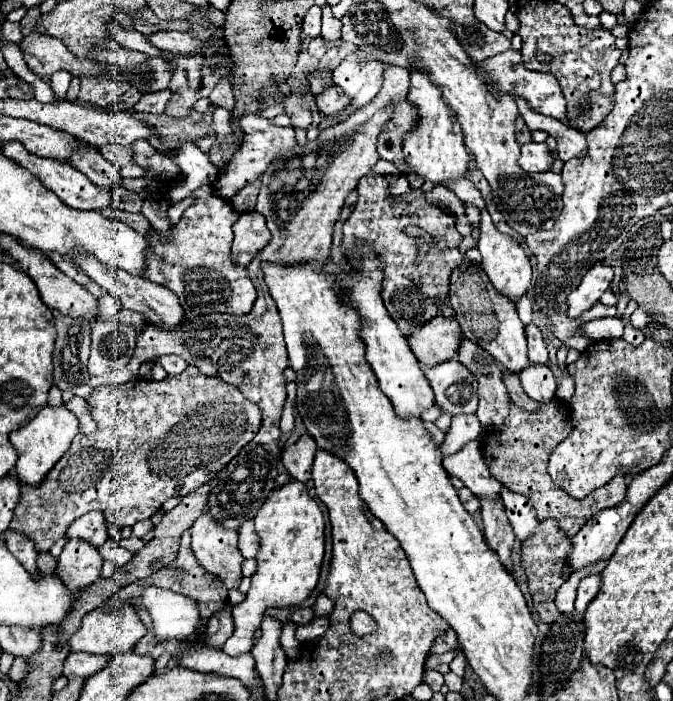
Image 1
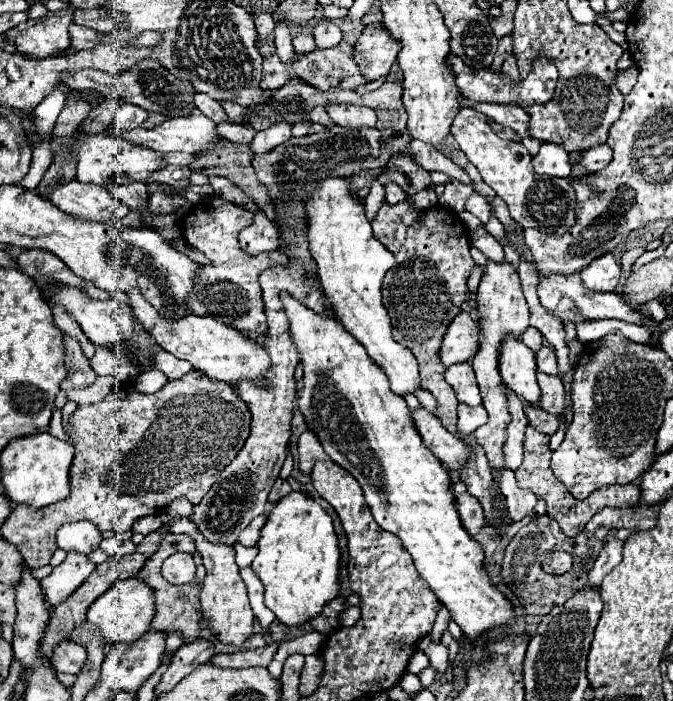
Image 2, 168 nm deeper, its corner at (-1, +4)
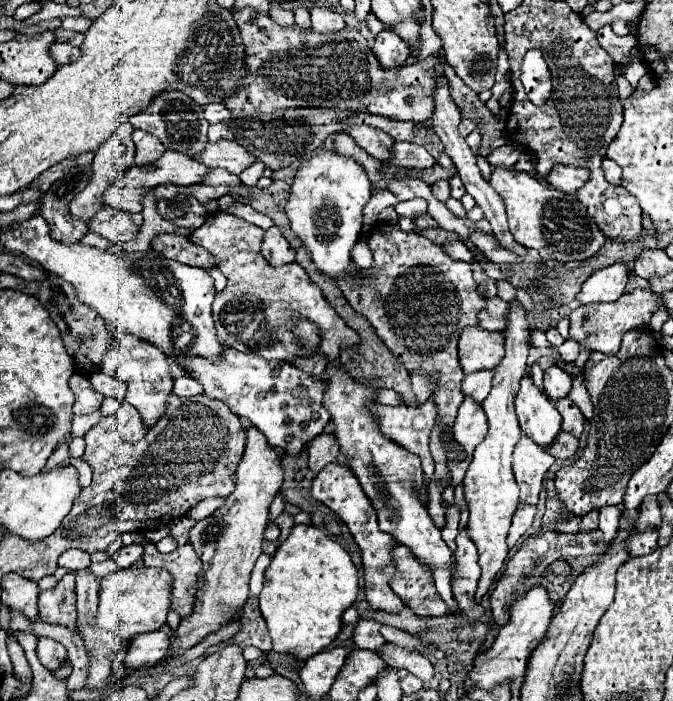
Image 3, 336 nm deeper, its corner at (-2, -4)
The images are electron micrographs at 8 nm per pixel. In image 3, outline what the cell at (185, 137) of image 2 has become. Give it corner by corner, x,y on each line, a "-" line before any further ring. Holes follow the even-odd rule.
208,142
206,152
202,152
202,156
196,156
196,160
200,160
202,164
210,166
210,168
224,168
232,174
242,174
248,166
252,166
258,158
250,152
246,152
246,148
242,148
240,144
234,142

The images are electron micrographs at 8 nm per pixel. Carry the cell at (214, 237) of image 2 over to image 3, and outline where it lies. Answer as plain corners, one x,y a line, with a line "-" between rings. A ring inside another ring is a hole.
226,212
208,216
202,228
196,228
190,236
192,244
210,250
218,258
218,262
222,264
220,272
228,278
226,290
216,294
214,300
214,320
222,344
236,348
238,352
260,352
266,360
292,362
302,354
300,338
294,334
292,326
292,320
300,318
306,318
318,328
320,344
314,354
336,360
340,358
342,348
360,344
358,334
354,334
332,310
320,288
308,278
306,270
300,264
293,262
288,266
274,268
262,258
262,238
262,228

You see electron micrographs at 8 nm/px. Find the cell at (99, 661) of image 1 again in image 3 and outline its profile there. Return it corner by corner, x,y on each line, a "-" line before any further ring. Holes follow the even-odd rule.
38,638
36,654
38,654
38,660
42,662
42,666
46,666
50,672
58,670
66,660
66,648
52,638

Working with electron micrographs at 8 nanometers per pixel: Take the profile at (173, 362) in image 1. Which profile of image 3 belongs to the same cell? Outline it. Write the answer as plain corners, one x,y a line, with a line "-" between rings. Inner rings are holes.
178,376
174,380
174,390
172,392
176,396
198,396
198,394
204,394
204,388
202,388
200,382
196,382
190,376

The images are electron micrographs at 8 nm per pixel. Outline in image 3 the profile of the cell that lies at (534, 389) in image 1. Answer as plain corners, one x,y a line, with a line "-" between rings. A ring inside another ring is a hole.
568,398
566,400
556,400
554,406
562,414
562,430
580,438
582,430
584,430
584,416
582,416
580,408

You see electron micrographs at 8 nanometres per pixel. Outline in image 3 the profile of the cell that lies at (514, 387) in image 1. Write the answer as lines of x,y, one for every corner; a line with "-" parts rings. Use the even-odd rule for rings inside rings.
560,432
558,434
558,440
554,442
554,448
548,452
554,456
554,458
560,458
560,460
568,460
568,458
574,458
574,454
578,452
578,440
566,432

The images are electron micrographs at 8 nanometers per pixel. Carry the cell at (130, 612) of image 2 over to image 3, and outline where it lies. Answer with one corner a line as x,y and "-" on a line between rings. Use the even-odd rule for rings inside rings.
134,566
126,570
116,570
100,580
100,606
98,606
98,626
114,632
124,644
134,636
144,632
160,630
166,624
166,614
172,604
172,576
164,568

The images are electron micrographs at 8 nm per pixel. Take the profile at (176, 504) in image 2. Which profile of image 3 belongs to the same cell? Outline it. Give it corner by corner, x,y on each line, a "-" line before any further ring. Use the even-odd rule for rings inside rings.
186,516
172,522
172,536
174,536
174,540
178,542
178,546
182,546
182,544
188,542
188,530
194,526
194,522
196,522
196,520
186,518

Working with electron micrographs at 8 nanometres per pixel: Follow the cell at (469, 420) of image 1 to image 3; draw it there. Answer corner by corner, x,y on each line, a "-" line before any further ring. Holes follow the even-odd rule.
466,396
458,408
458,416
452,426
454,440
470,454
480,444
480,440
484,440
486,430
486,414
482,404

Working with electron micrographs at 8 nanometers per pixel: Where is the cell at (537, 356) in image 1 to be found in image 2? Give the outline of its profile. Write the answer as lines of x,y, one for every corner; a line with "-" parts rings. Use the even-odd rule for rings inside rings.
541,346
541,350
537,350
535,358
537,358
537,368
539,368
541,372
545,372
545,374
557,374
557,372
559,372
559,370
557,370
557,358
555,358
553,348

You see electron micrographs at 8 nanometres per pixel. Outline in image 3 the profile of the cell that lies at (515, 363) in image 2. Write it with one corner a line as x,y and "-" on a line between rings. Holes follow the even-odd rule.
524,376
516,396
516,414
522,432
540,448
550,448
562,430
562,416
554,404
538,390
530,376

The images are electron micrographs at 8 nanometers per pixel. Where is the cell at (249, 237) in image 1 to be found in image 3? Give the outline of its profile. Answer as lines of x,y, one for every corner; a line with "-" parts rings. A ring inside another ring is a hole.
272,226
270,230
266,230
264,242
262,242
262,256
266,258
266,262
270,266
282,266
282,264
290,264
296,258
294,248
286,242
286,238
282,236
280,228

